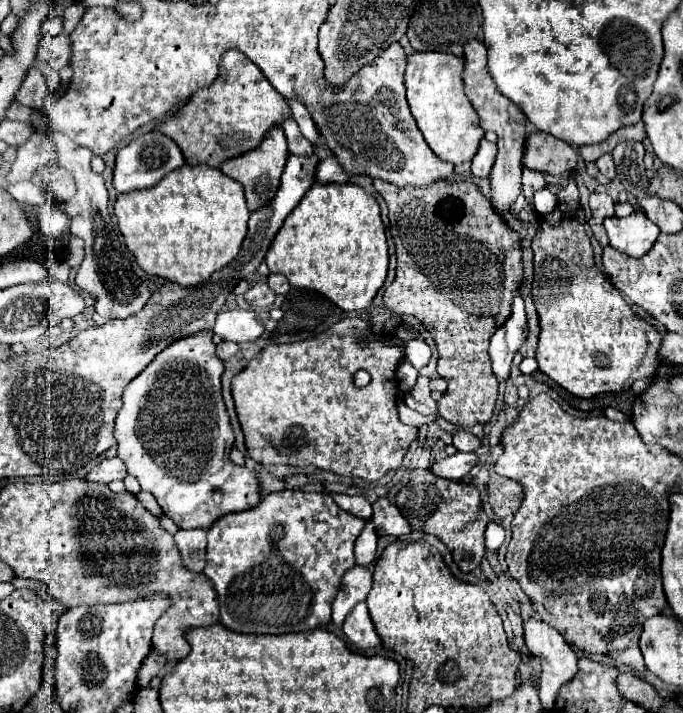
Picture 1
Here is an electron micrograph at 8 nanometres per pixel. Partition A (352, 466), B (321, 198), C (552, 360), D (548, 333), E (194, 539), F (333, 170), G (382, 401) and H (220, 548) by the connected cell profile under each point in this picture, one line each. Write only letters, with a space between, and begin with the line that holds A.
A G
B
C D
E
F
H

